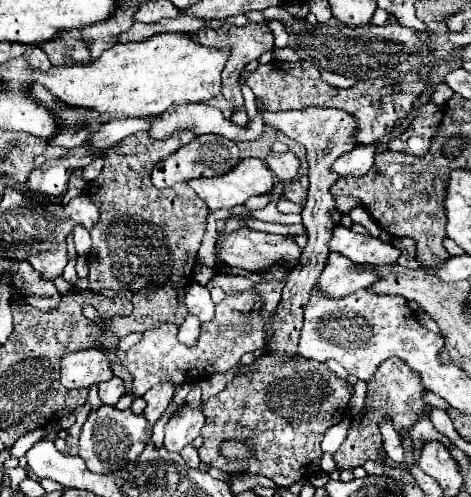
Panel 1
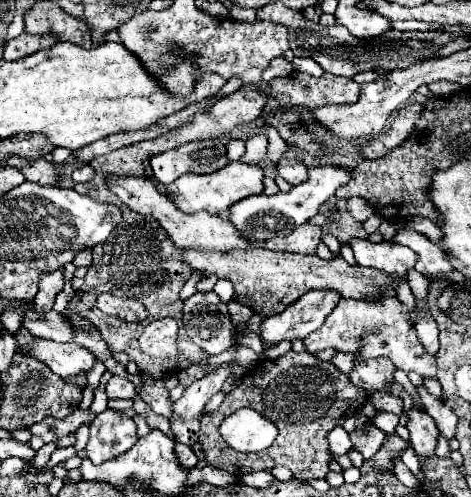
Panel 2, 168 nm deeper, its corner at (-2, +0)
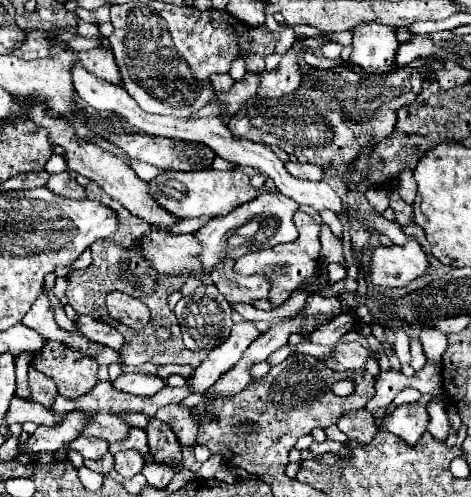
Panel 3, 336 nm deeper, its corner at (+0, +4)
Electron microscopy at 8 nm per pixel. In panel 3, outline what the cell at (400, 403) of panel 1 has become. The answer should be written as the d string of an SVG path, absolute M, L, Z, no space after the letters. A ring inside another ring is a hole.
M347 343L347 345L337 345L337 351L333 357L323 359L333 371L365 371L365 363L375 359L375 355L363 347L361 343Z

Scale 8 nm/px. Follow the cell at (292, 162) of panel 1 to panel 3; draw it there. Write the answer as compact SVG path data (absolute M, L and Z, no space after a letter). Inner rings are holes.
M287 161L285 163L285 169L293 175L293 177L299 177L299 179L307 179L307 181L321 181L323 177L323 169L317 167L317 165L311 165L311 163L299 163L299 161Z

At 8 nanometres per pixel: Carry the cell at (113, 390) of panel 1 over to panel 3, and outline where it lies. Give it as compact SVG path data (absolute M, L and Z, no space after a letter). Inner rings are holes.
M121 373L115 381L113 387L131 395L141 395L149 397L155 395L165 387L165 381L157 375L147 375L147 373Z

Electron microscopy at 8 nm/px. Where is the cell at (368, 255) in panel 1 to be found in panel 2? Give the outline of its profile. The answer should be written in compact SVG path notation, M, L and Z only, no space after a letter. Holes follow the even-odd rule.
M353 239L351 249L361 267L373 267L373 269L393 275L397 279L395 291L397 291L399 301L411 309L415 307L417 301L407 283L407 273L409 273L409 269L415 267L415 261L417 261L415 251L411 251L403 245L389 243L389 241L371 243L367 239Z

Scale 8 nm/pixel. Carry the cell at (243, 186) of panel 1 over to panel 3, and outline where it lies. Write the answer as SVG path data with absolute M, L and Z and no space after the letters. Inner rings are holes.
M235 167L227 171L203 169L203 171L165 171L159 173L153 181L149 181L149 193L153 199L165 207L169 213L185 219L185 217L219 217L233 211L237 205L255 199L257 189L251 185L251 177L247 171Z

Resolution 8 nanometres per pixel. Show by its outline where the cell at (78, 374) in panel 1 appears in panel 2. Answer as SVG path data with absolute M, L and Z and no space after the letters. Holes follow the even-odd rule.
M35 339L31 345L19 345L17 353L31 355L43 361L53 373L61 377L85 373L95 363L95 355L77 343L57 343L47 339Z

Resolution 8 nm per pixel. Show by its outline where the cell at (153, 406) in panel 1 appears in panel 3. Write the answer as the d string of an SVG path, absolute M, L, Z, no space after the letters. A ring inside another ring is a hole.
M135 449L115 453L115 471L125 479L141 473L145 465L147 465L147 457Z

